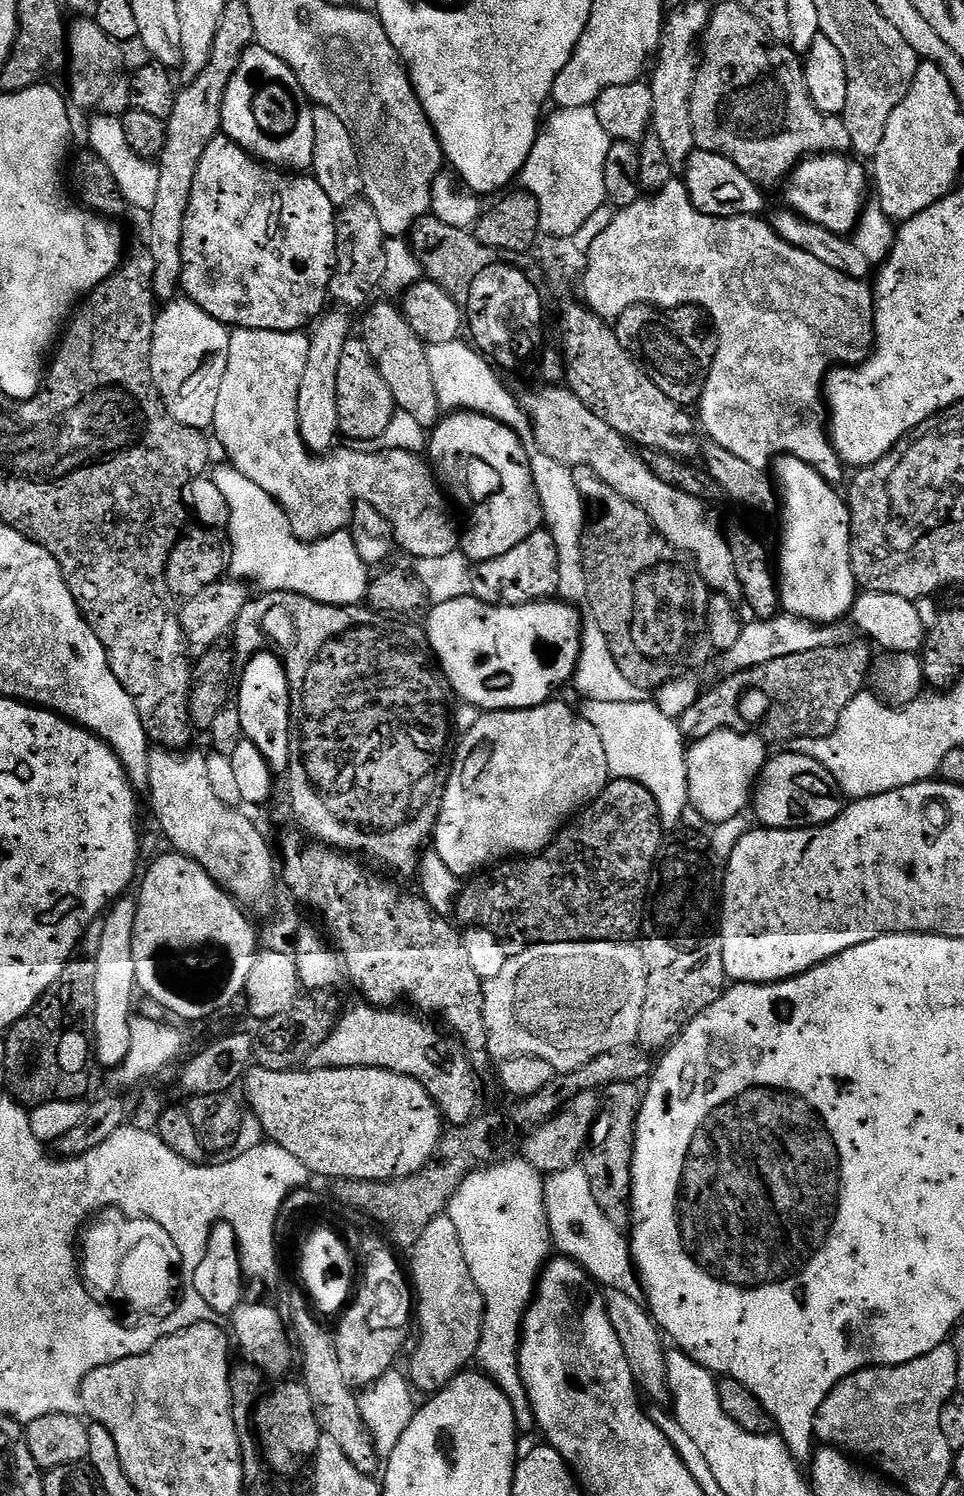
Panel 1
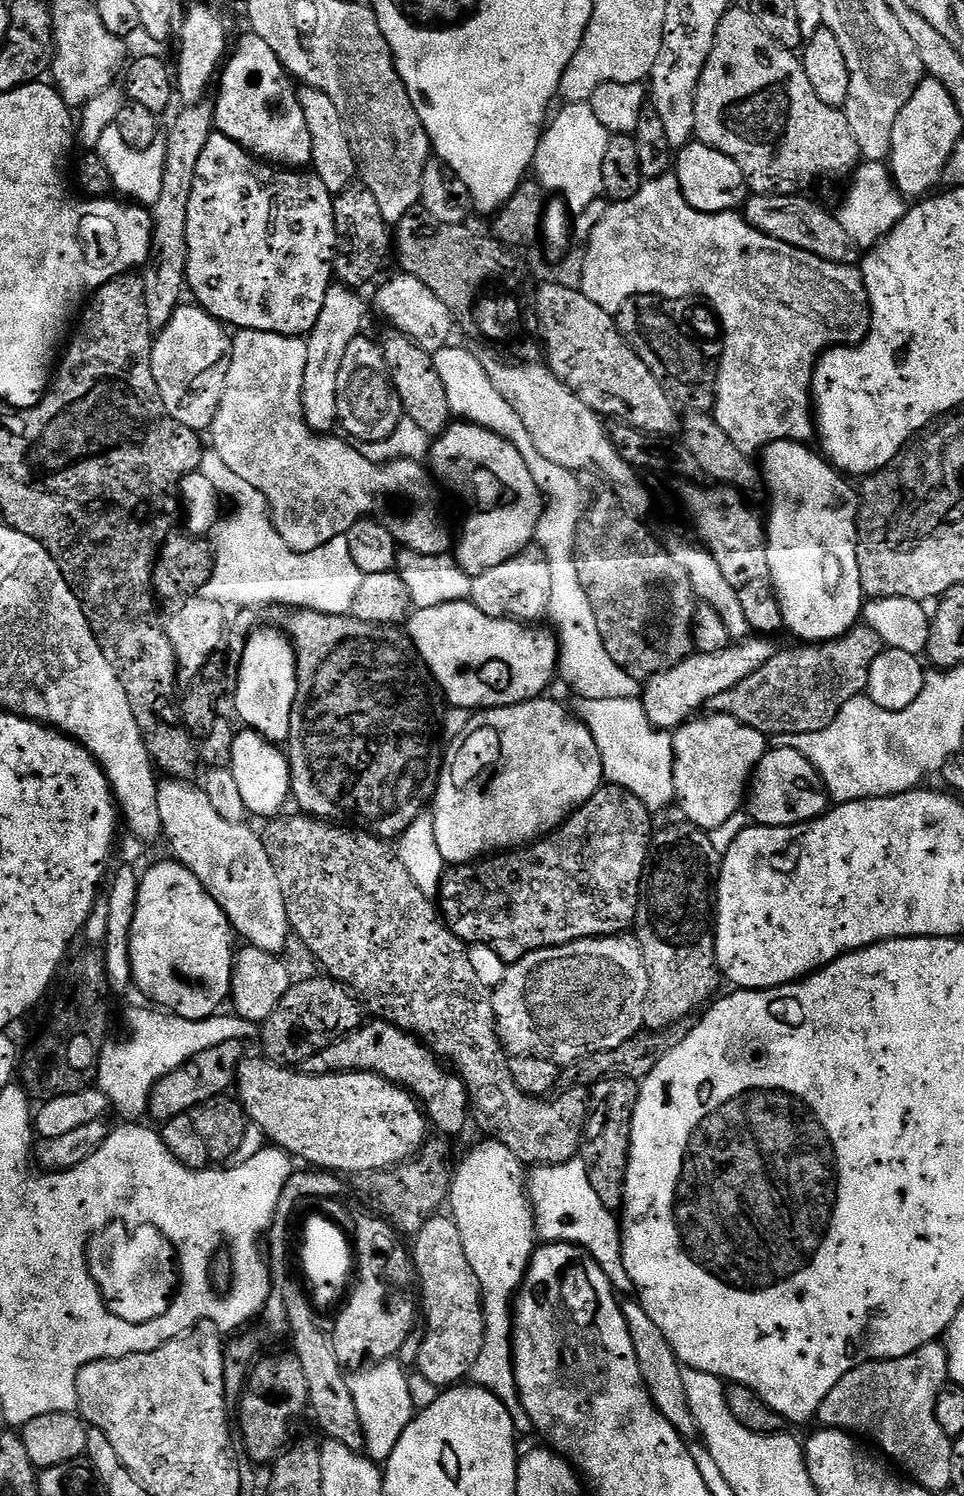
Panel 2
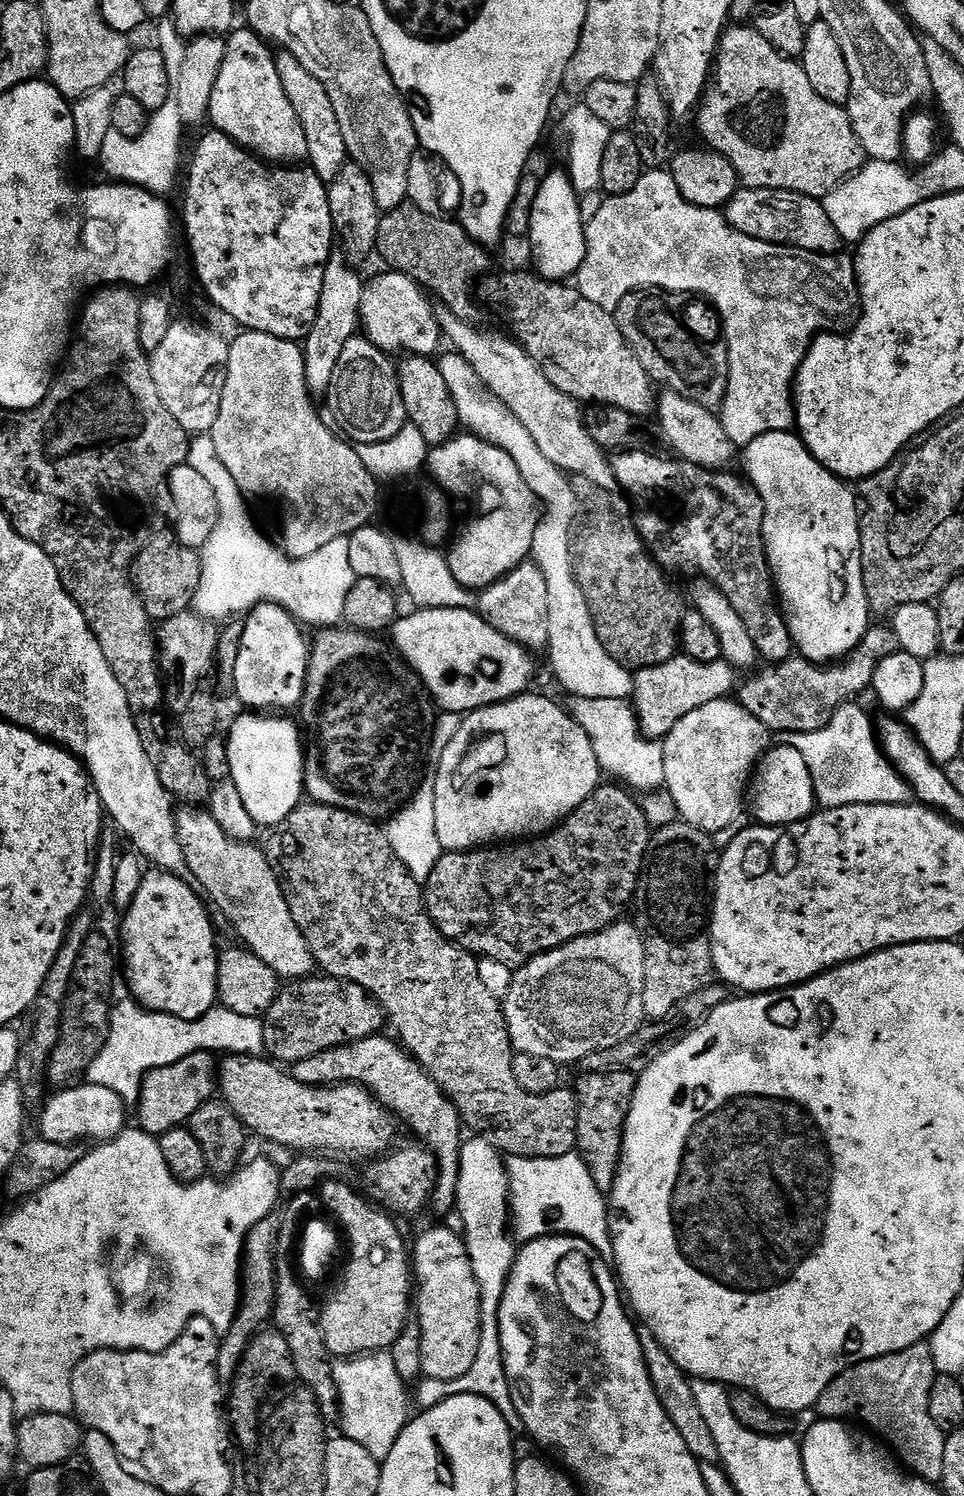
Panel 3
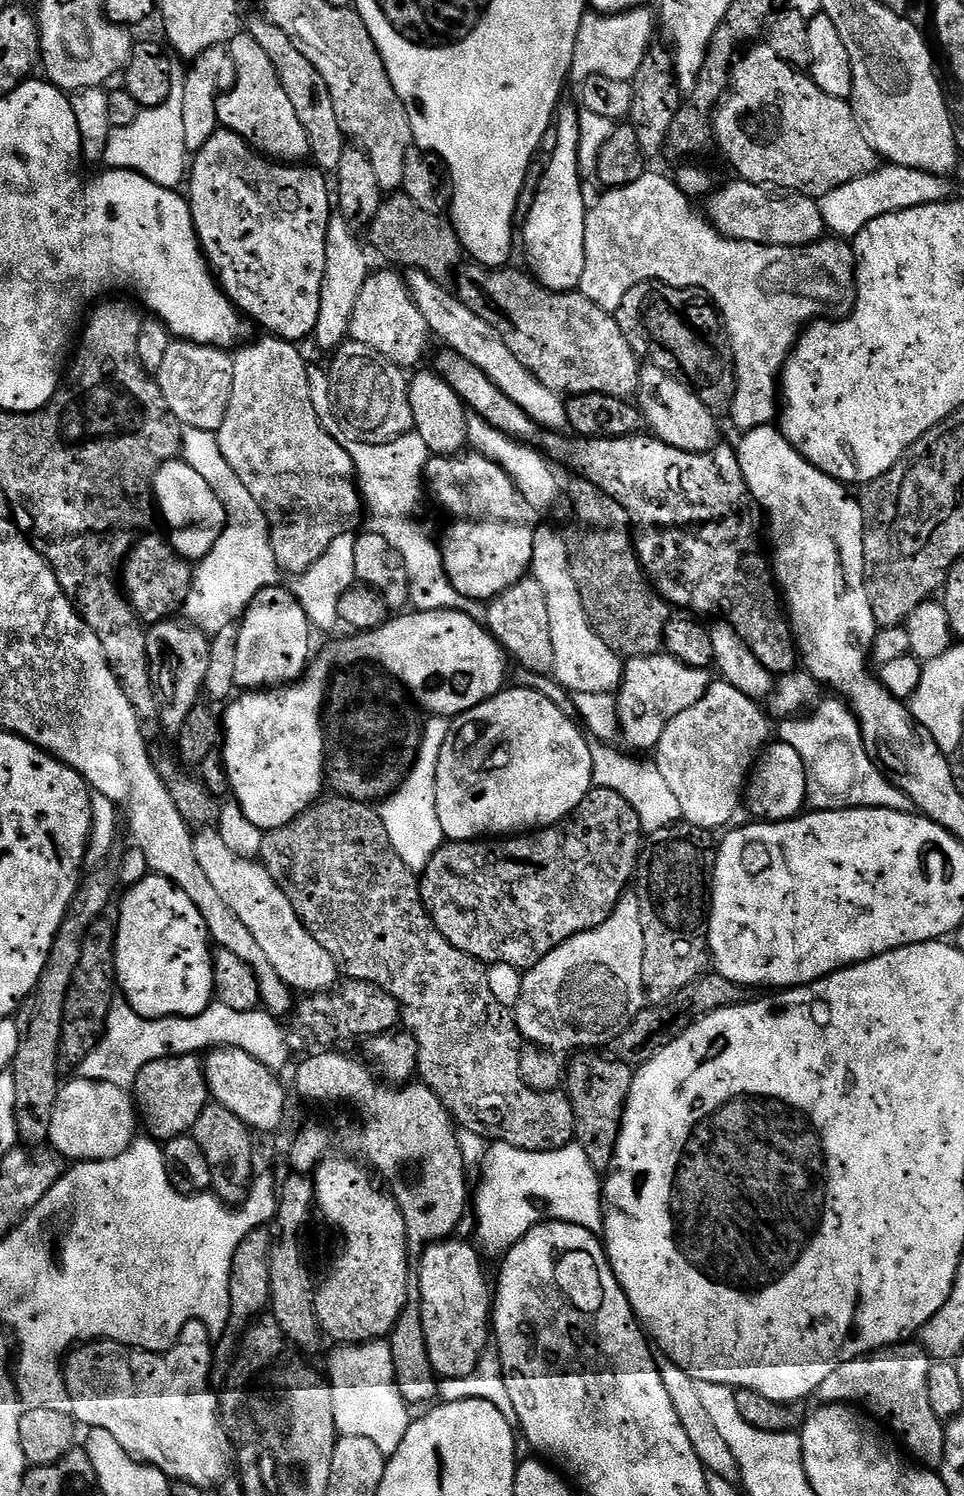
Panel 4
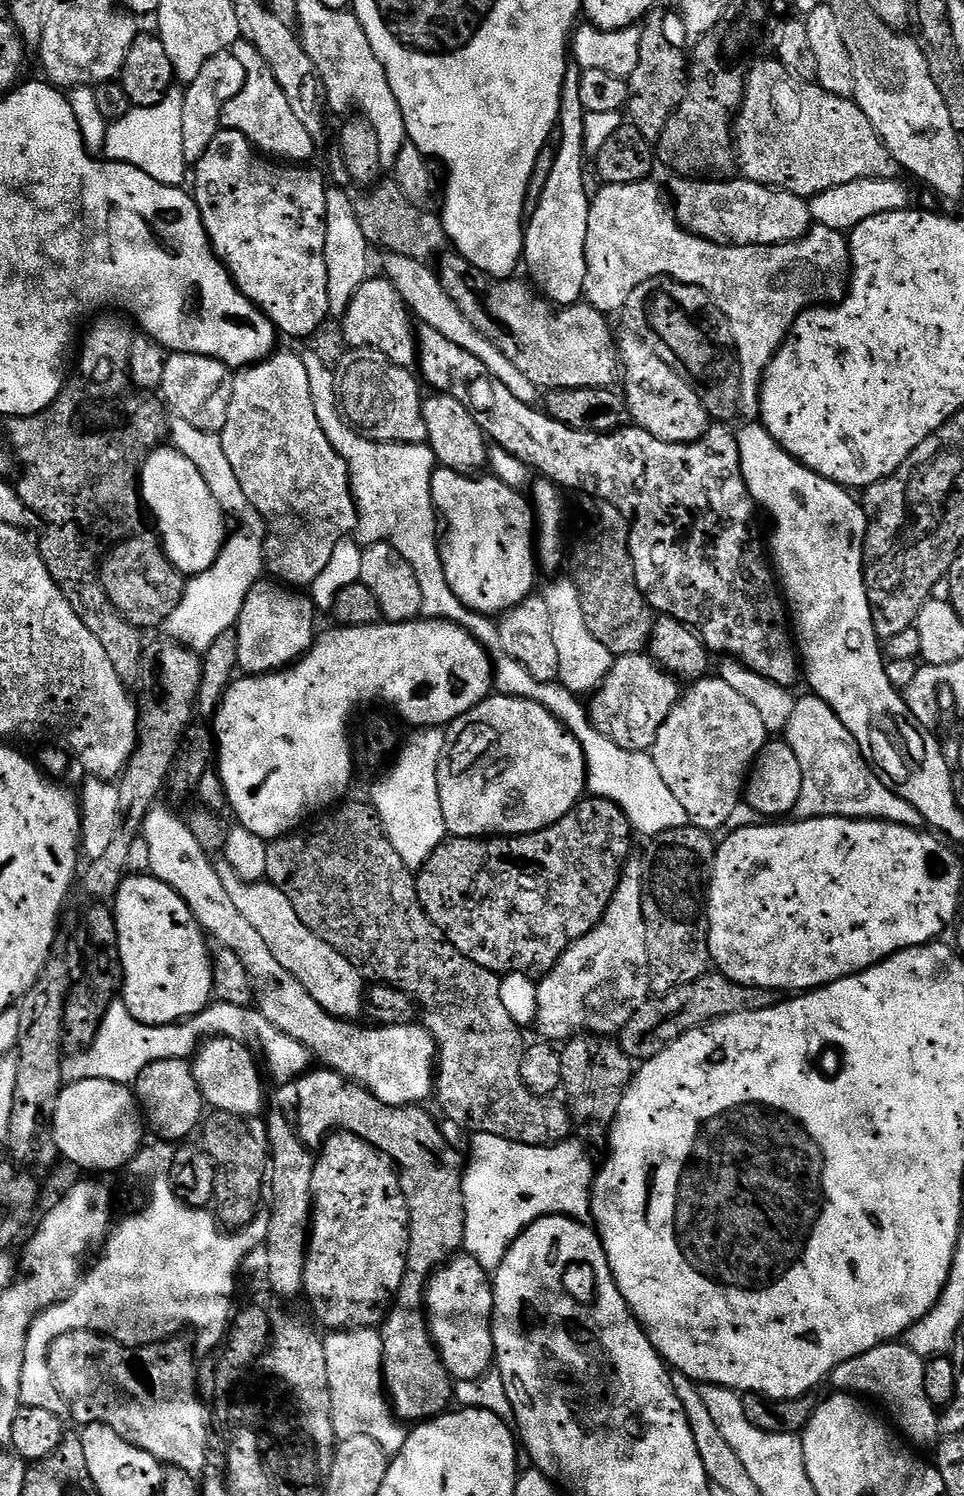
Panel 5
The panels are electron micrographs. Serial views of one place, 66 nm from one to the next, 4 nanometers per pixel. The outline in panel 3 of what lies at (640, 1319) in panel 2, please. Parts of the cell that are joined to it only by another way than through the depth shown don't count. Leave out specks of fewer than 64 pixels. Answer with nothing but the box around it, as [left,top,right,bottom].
[639,1327,719,1464]

